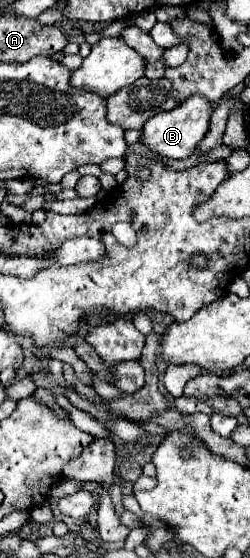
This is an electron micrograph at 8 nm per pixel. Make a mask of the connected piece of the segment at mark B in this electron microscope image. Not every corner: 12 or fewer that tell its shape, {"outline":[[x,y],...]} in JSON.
{"outline":[[193,95],[147,119],[139,143],[187,159],[209,131],[211,105]]}

